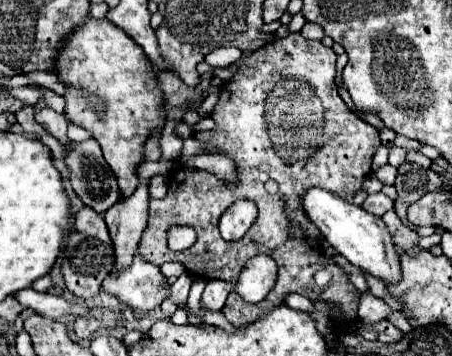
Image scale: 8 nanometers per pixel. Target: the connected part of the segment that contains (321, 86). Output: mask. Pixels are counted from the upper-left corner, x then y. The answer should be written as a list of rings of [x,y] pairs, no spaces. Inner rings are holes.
[[[291,33],[287,37],[287,43],[281,43],[281,39],[271,41],[267,47],[261,47],[253,55],[241,59],[239,71],[227,83],[229,97],[221,97],[211,113],[211,119],[217,123],[217,127],[213,131],[195,133],[195,139],[227,151],[227,155],[239,167],[239,183],[235,187],[225,187],[211,173],[197,169],[179,169],[173,175],[167,195],[163,199],[149,201],[149,225],[139,243],[139,255],[143,255],[145,261],[155,263],[157,267],[167,261],[179,261],[189,273],[193,273],[193,277],[221,279],[233,285],[237,285],[239,273],[247,259],[259,253],[275,259],[279,267],[279,279],[265,301],[247,303],[237,291],[229,293],[229,305],[223,307],[223,315],[235,327],[245,327],[259,321],[273,307],[283,305],[285,297],[291,293],[305,295],[311,301],[331,303],[331,319],[335,323],[355,323],[359,319],[359,291],[347,279],[347,273],[331,257],[325,257],[319,251],[321,233],[307,217],[301,199],[309,187],[323,187],[339,195],[341,199],[353,201],[355,193],[361,189],[363,179],[371,171],[371,159],[375,151],[381,145],[379,131],[373,125],[361,121],[339,97],[337,85],[333,81],[337,59],[335,51],[325,47],[321,41],[309,41],[301,37],[301,33]],[[279,77],[295,77],[305,81],[323,103],[325,125],[321,133],[321,143],[315,143],[315,149],[319,151],[315,159],[293,157],[293,161],[287,163],[287,157],[281,157],[281,147],[275,147],[275,141],[271,143],[271,123],[267,123],[265,119],[265,101],[269,93],[279,85]],[[251,111],[263,111],[263,119],[257,119],[257,115],[253,115]],[[237,199],[255,201],[259,215],[251,229],[239,241],[223,241],[223,237],[219,235],[219,219]],[[171,225],[193,227],[197,231],[195,245],[187,251],[171,253],[167,249],[167,229]],[[325,267],[335,267],[339,275],[335,275],[335,279],[331,279],[325,287],[317,287],[313,275]]]

